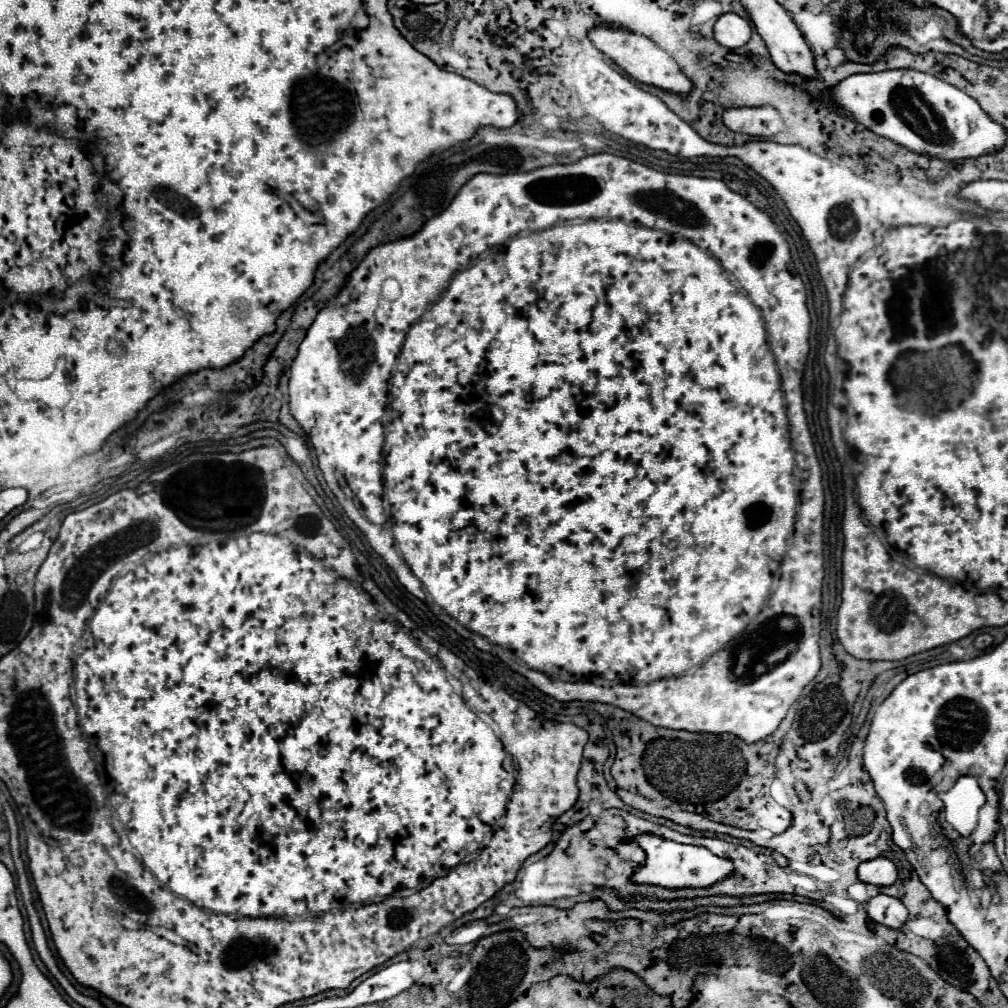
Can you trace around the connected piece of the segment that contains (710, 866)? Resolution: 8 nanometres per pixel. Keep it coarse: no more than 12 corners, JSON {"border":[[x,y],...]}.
{"border":[[658,834],[634,842],[644,860],[630,882],[710,888],[734,864]]}

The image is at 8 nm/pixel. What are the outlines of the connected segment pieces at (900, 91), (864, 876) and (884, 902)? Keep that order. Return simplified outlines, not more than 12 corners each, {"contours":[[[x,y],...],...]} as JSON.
{"contours":[[[918,70],[854,74],[842,110],[942,160],[998,150],[1006,130]],[[874,858],[858,866],[858,880],[892,886],[896,866],[888,858]],[[886,894],[866,904],[866,914],[874,922],[902,928],[906,906]]]}

